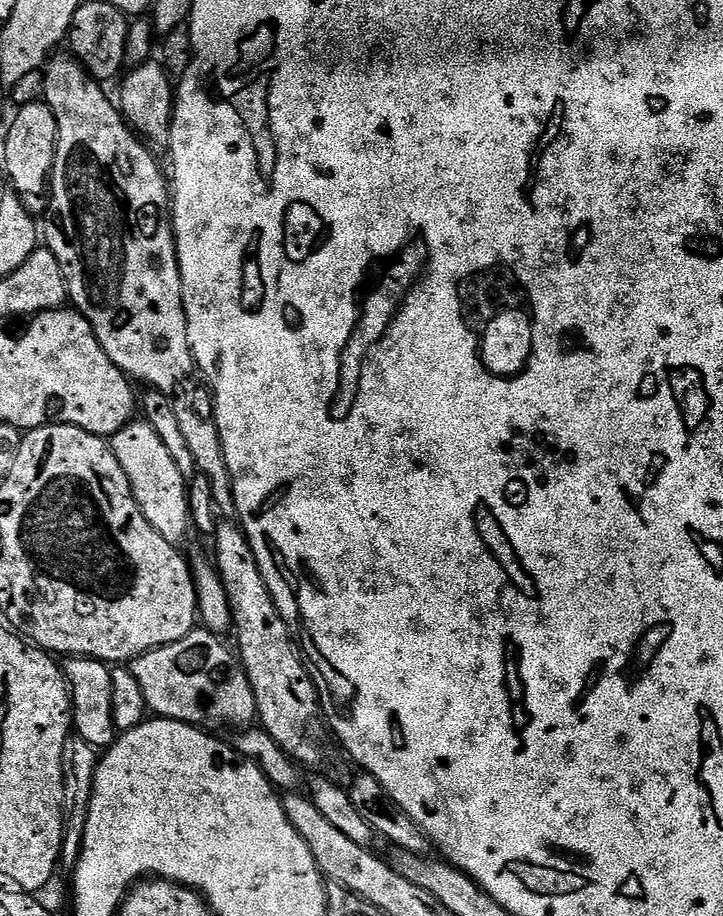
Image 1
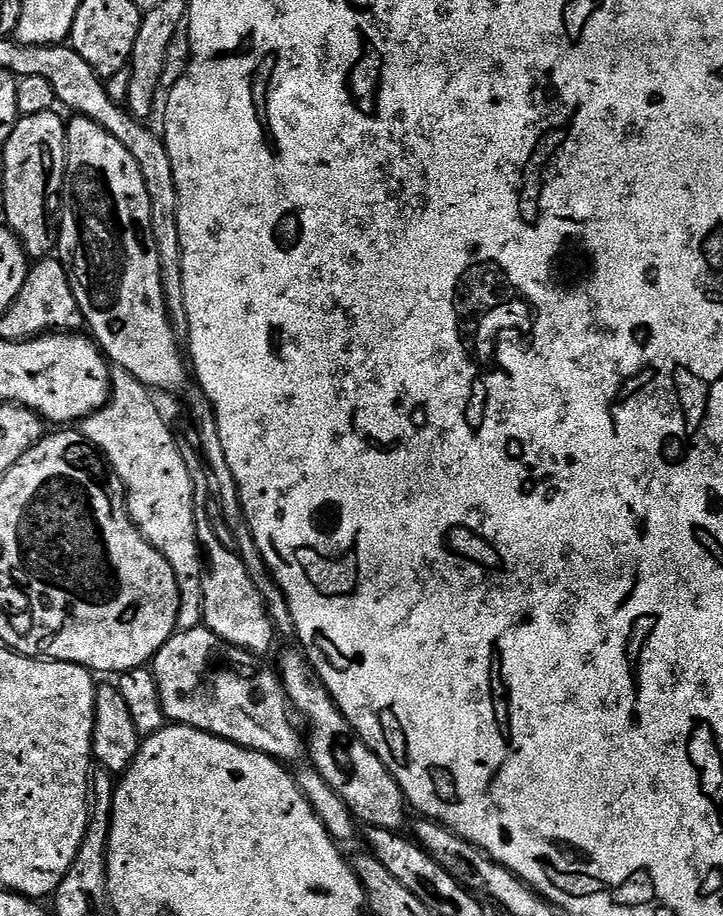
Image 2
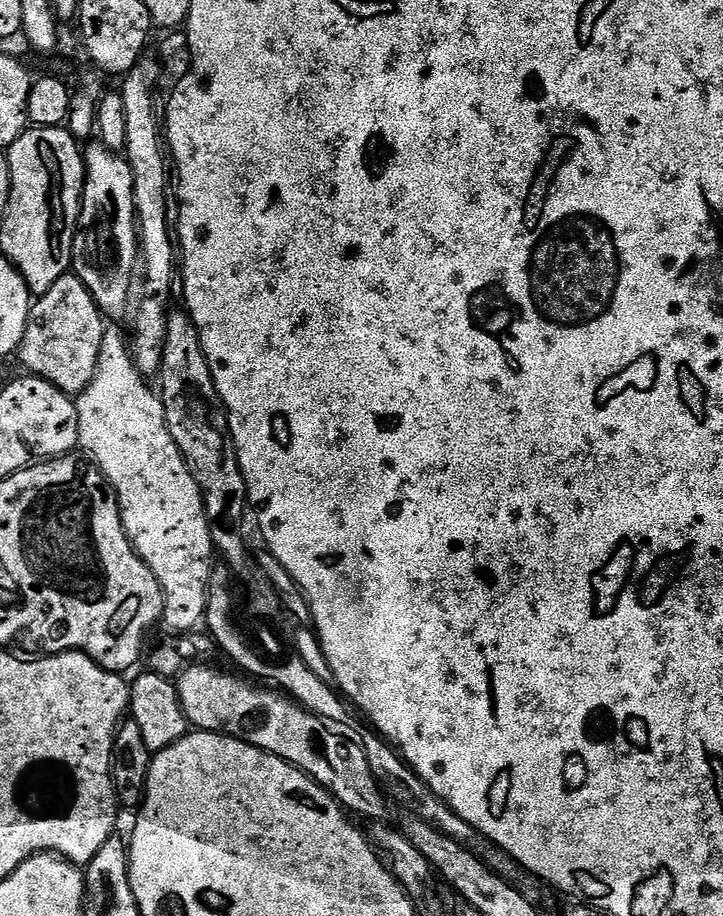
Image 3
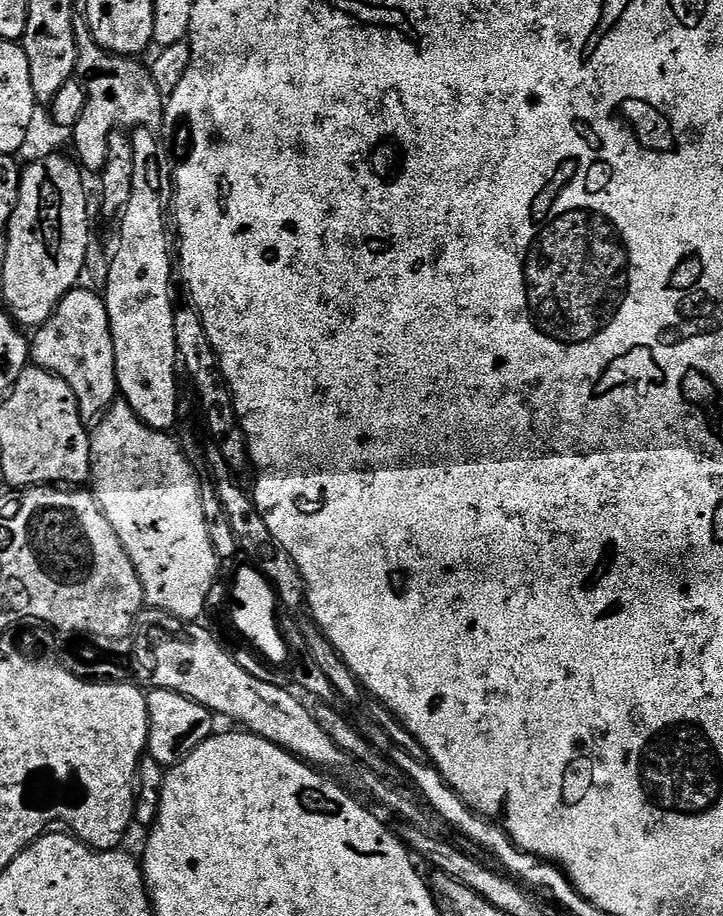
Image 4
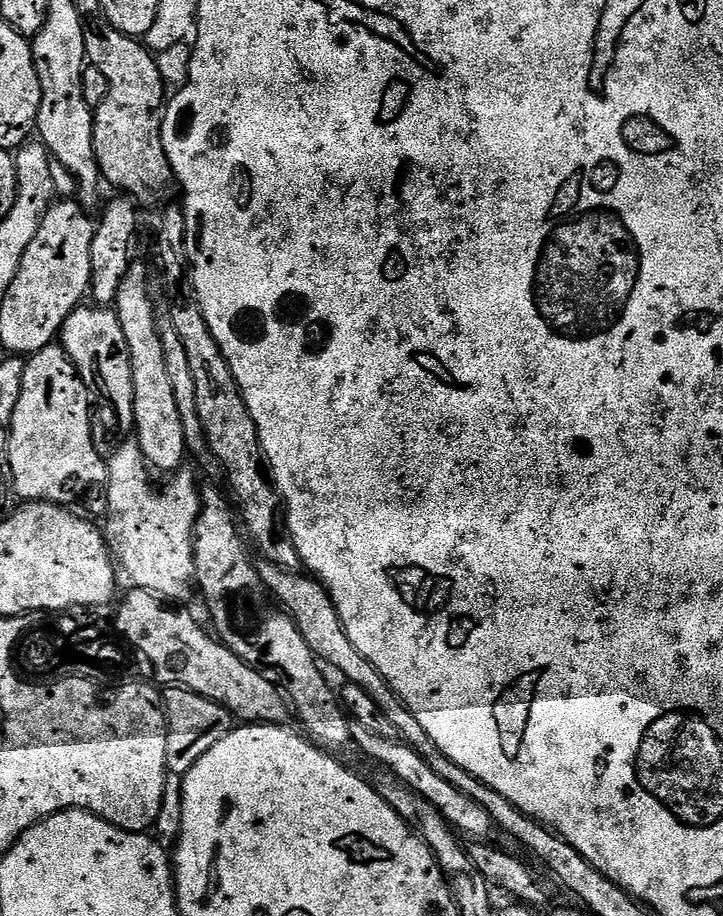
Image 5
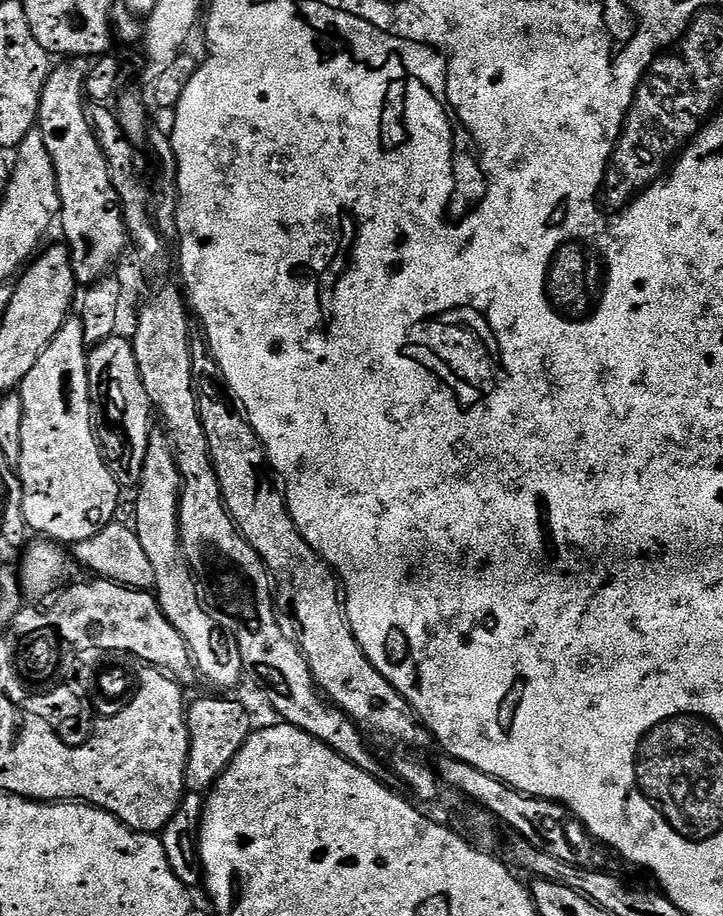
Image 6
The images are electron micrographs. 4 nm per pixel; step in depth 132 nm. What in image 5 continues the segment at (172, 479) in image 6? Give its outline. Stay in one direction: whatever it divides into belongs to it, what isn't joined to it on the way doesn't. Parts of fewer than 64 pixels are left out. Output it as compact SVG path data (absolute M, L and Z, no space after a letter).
M138 262L129 267L122 286L118 286L114 311L122 322L122 334L126 334L126 346L130 350L130 366L134 378L135 443L139 444L149 469L175 473L183 465L180 463L186 460L182 414L178 414L178 402L174 402L174 386L170 386L166 356L162 354L158 311L152 305L148 272Z

